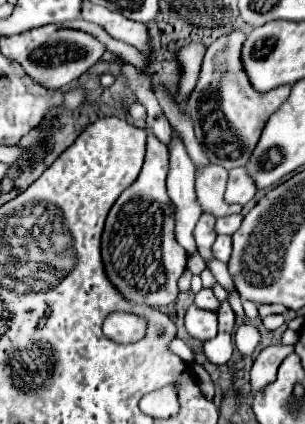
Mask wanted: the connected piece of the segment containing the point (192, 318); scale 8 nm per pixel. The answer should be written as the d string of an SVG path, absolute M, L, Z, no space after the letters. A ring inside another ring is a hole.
M190 305L186 311L186 317L184 317L184 325L192 337L196 337L200 341L212 339L216 335L216 327L218 327L216 313Z

